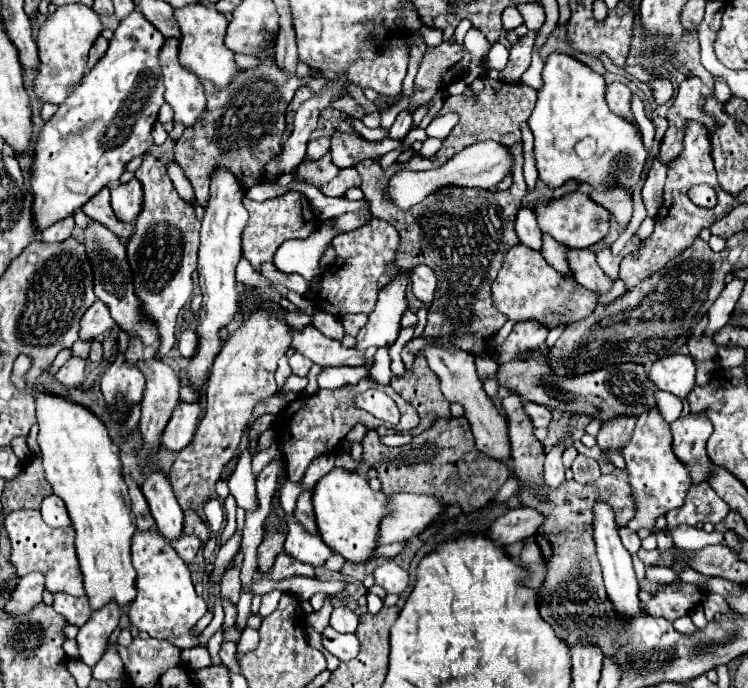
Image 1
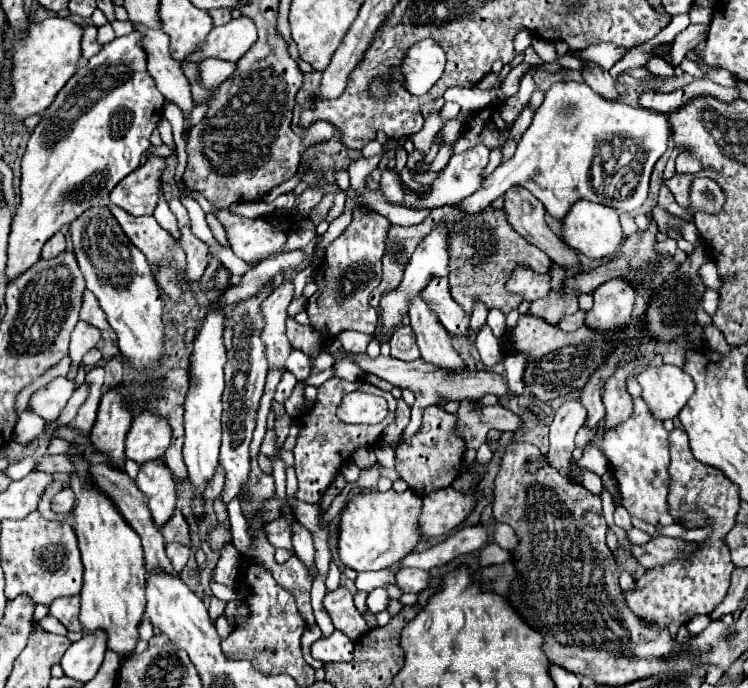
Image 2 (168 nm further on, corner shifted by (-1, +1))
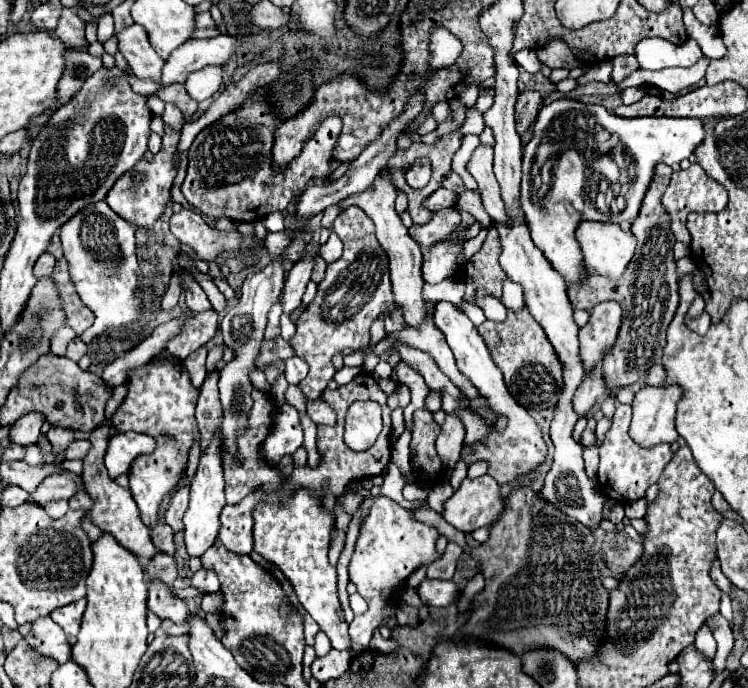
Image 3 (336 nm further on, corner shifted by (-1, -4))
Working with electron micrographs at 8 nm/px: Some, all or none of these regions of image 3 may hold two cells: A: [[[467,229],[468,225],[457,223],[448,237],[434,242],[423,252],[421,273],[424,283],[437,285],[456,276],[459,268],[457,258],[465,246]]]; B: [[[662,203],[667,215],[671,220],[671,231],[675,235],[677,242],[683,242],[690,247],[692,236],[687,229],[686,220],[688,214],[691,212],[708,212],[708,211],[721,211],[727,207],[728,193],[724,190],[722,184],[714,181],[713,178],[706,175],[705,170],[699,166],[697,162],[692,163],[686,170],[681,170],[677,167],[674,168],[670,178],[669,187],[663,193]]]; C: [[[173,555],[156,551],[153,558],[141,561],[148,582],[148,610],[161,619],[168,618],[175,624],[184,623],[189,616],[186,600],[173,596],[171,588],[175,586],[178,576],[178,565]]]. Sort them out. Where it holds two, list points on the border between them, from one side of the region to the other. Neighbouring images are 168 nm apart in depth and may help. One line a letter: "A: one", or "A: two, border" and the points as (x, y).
A: one
B: one
C: two, border (148, 578), (155, 576), (170, 588)

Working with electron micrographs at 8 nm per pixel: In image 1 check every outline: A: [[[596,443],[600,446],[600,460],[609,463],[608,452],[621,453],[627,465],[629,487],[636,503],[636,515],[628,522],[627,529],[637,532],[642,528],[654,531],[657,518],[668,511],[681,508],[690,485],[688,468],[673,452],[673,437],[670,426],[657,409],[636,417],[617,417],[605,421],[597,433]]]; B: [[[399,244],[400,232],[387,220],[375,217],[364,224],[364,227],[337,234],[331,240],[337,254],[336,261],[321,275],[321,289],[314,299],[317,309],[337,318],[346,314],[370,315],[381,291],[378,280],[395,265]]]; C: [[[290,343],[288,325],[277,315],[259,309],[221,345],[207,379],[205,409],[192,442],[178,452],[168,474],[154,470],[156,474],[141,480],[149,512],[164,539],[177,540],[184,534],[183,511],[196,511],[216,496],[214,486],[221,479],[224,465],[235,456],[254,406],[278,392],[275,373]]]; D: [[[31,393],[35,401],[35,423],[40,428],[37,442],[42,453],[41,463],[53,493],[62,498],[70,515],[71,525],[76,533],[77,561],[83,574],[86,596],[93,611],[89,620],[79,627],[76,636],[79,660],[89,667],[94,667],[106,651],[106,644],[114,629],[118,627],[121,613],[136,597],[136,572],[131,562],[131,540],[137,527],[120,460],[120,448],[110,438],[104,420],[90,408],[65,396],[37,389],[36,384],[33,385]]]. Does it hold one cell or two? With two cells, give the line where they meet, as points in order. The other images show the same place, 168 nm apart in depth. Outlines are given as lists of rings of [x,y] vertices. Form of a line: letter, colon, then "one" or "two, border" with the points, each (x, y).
A: two, border (636, 419), (631, 435), (621, 446), (621, 452)
B: one
C: two, border (166, 474), (175, 500), (183, 510)
D: two, border (123, 610), (113, 600), (110, 600), (102, 607), (98, 607), (93, 611)

